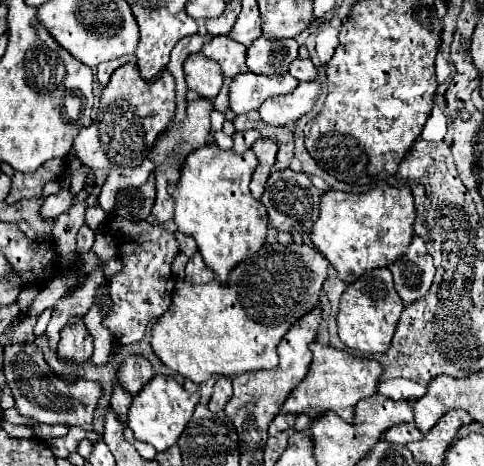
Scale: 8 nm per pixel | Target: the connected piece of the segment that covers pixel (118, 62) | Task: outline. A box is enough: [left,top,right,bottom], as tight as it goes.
[96,54,137,86]

